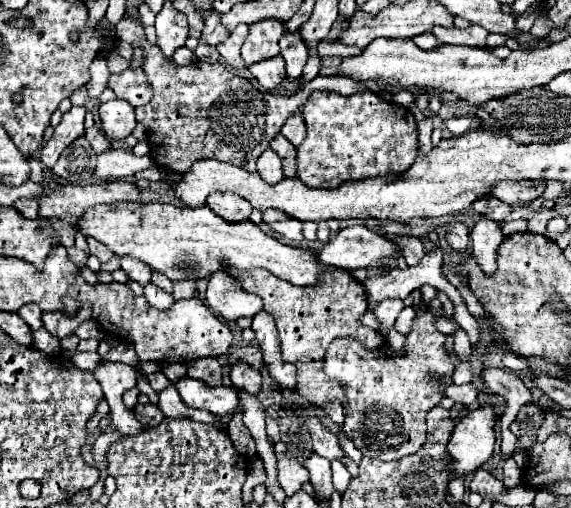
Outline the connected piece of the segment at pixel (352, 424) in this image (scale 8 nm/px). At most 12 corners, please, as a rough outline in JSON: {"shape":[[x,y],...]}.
{"shape":[[418,313],[404,353],[334,339],[342,433],[382,461],[416,453],[454,363]]}

